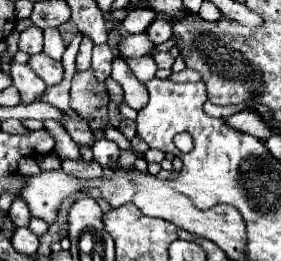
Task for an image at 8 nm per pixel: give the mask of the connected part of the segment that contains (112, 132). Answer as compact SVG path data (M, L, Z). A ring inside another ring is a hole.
M106 123L106 125L102 127L102 133L104 133L104 137L106 137L106 139L114 141L120 149L130 149L130 141L128 141L128 139L126 139L126 137L116 129L116 127L112 127L112 125L108 125L108 123Z

